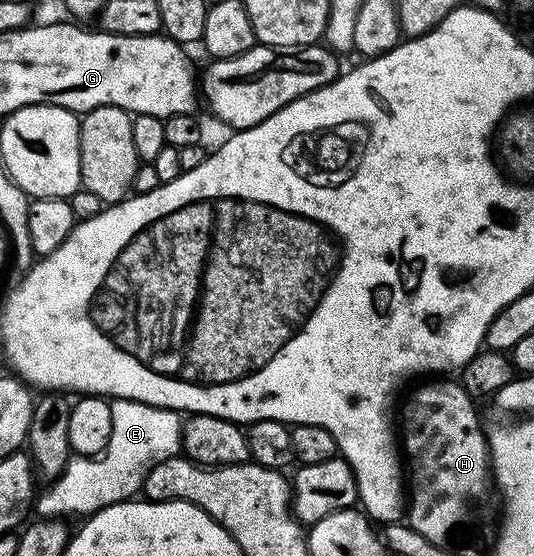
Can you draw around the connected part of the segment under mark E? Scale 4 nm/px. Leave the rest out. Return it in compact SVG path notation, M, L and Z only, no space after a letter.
M115 400L110 406L110 442L106 452L100 459L89 462L90 465L90 485L102 497L66 497L65 480L59 479L46 489L46 497L39 496L36 501L36 509L39 509L41 516L46 519L58 519L61 513L86 513L93 515L99 509L104 509L108 505L114 505L118 501L128 501L135 496L134 493L143 488L146 477L152 467L156 467L161 461L166 461L170 457L179 456L182 448L182 423L183 418L173 409L161 409L155 405L145 405L139 401Z

